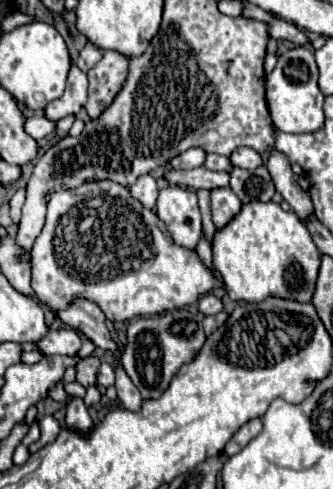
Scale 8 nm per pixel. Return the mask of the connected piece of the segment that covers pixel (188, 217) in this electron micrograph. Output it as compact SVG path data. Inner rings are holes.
M167 186L159 190L155 214L167 226L175 244L195 250L201 238L201 214L195 190L179 186Z

